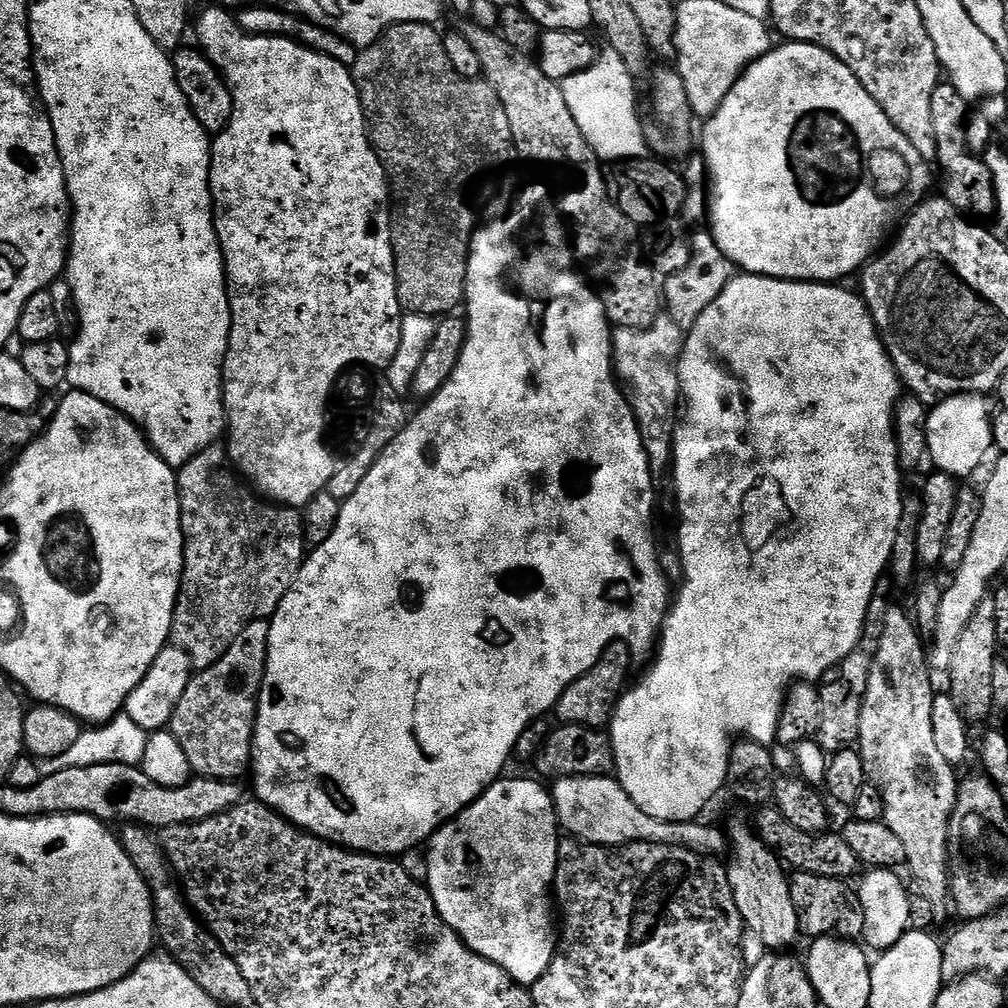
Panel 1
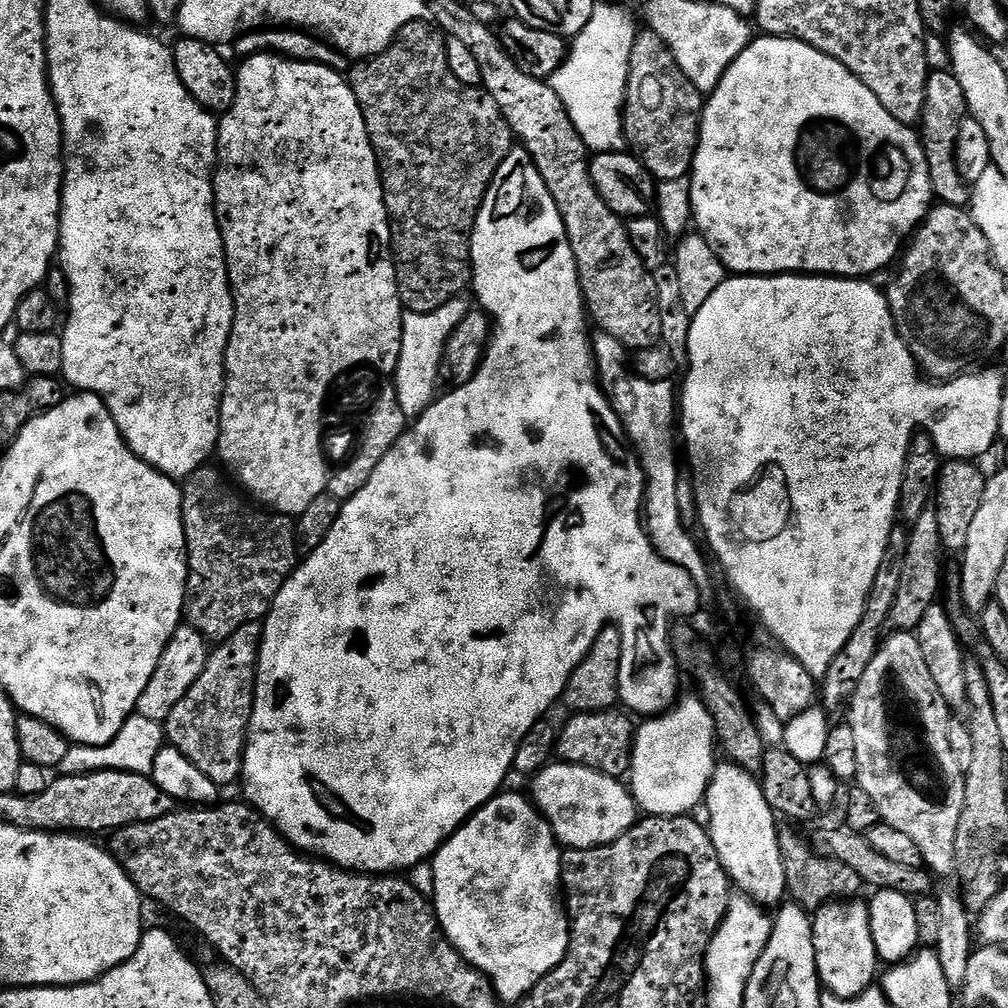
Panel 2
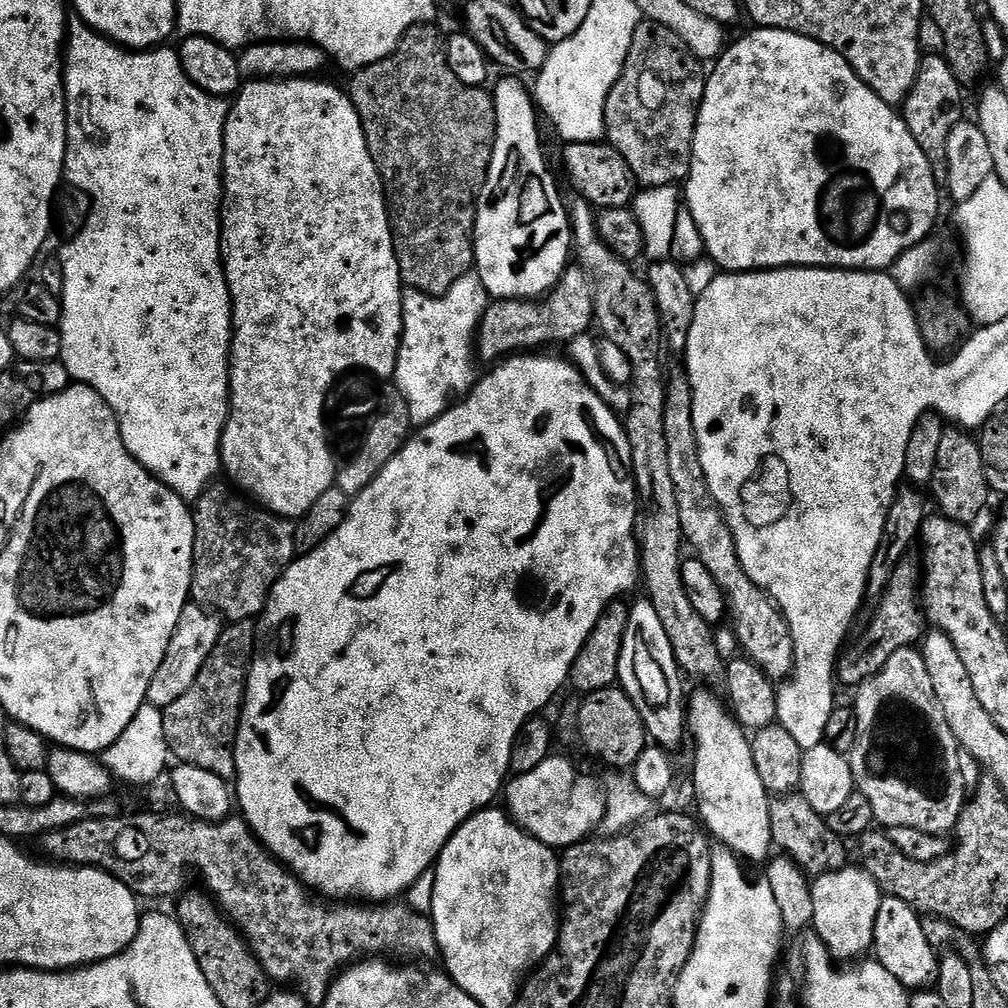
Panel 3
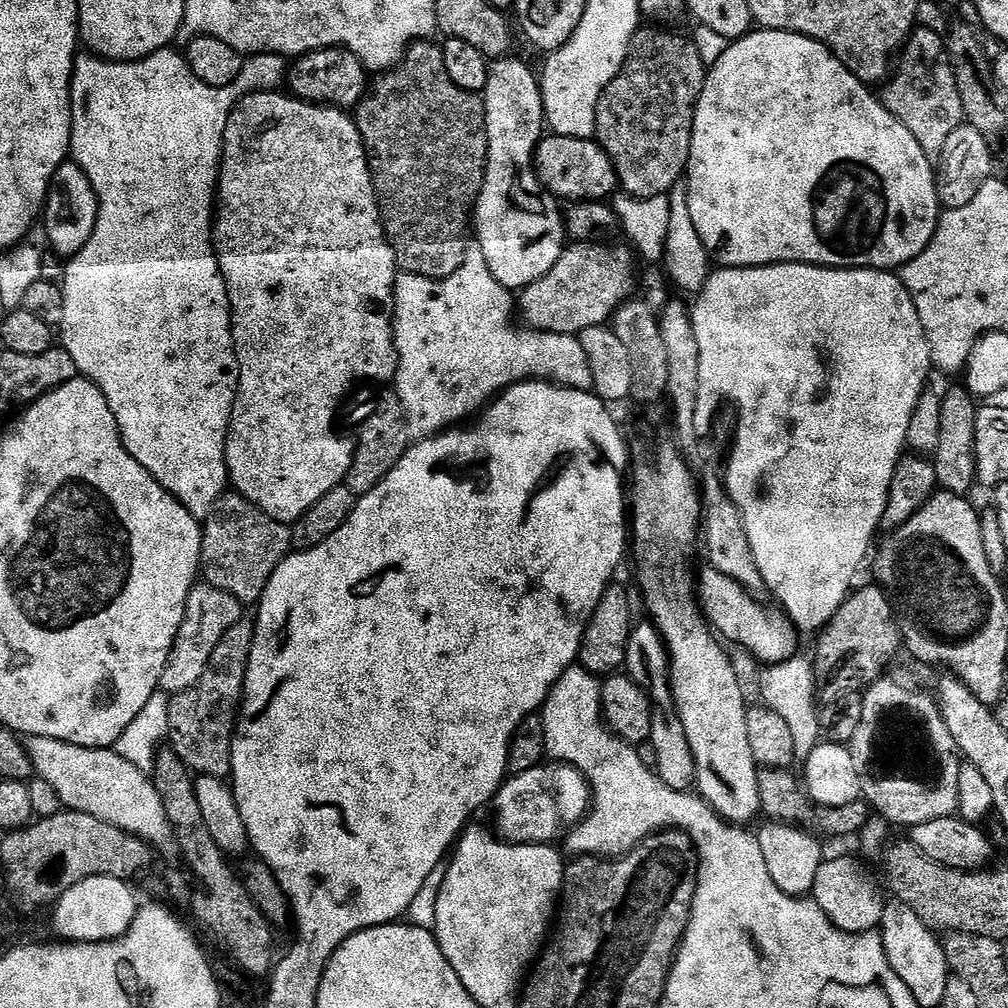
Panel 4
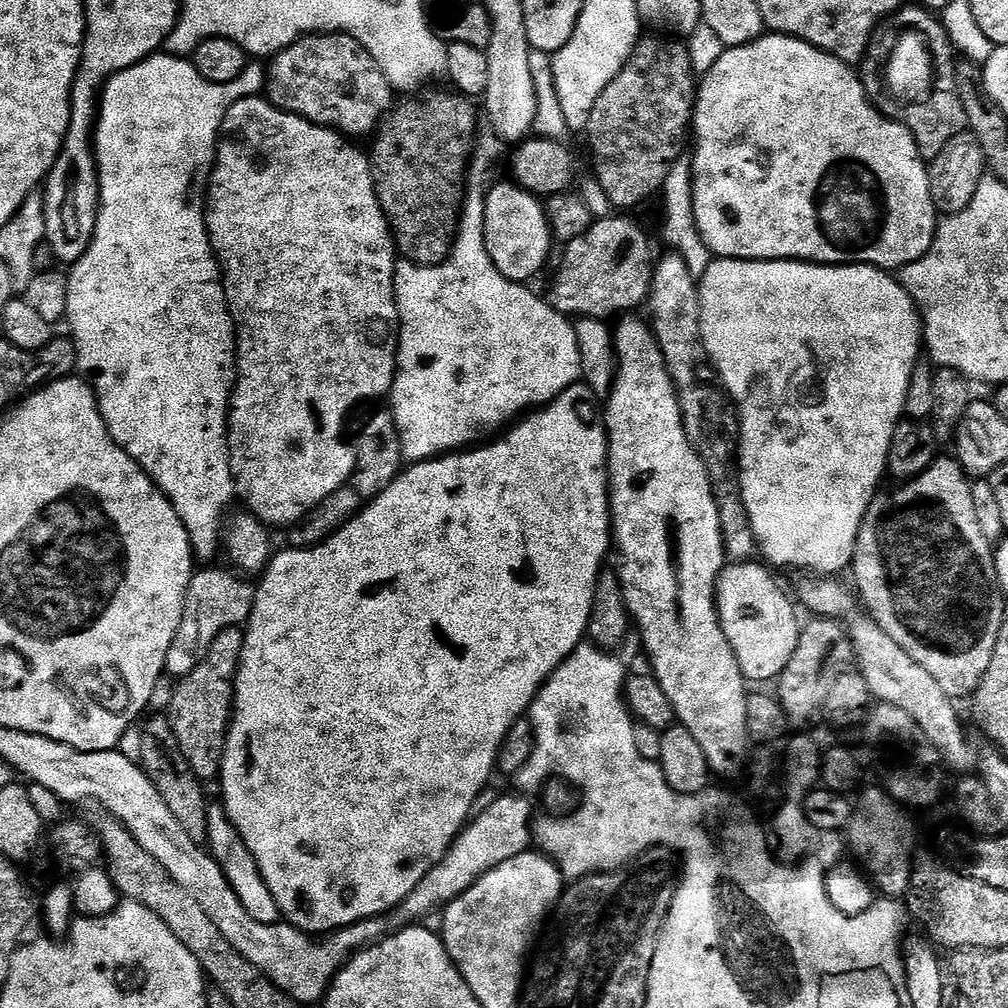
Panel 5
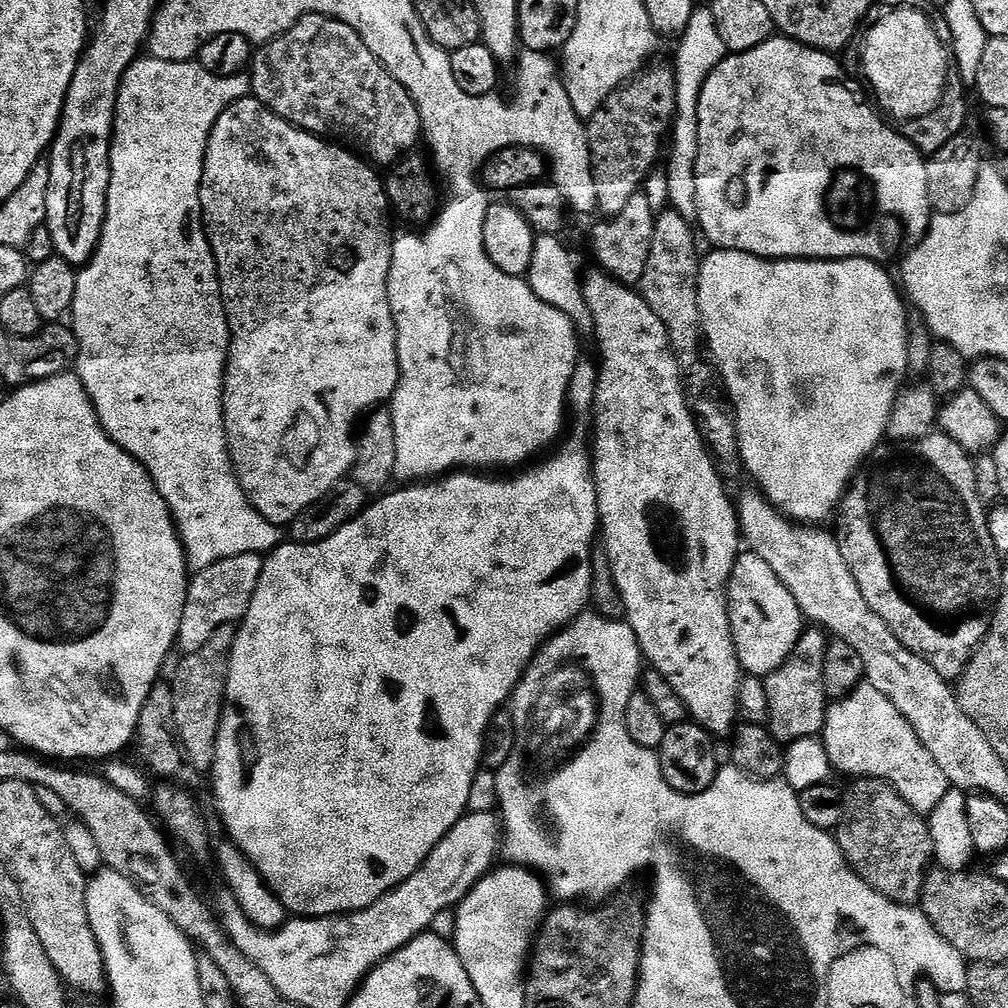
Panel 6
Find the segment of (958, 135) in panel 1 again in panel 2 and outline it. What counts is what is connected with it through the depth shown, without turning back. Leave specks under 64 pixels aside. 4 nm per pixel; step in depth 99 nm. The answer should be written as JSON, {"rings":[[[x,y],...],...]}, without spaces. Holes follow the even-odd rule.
{"rings":[[[951,70],[933,71],[926,82],[926,98],[920,115],[918,135],[920,143],[924,145],[933,197],[941,204],[963,209],[969,207],[970,188],[956,169],[956,142],[958,126],[962,126],[964,117],[967,115],[968,107],[966,94],[962,94],[962,82],[958,82],[958,78]]]}

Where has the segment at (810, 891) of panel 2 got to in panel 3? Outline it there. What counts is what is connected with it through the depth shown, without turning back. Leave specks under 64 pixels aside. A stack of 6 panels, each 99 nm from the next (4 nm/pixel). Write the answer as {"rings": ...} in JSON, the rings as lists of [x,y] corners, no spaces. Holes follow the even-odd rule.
{"rings":[[[801,794],[777,795],[770,803],[772,843],[785,857],[793,860],[804,873],[815,878],[837,871],[849,863],[845,837],[830,830],[827,819],[821,816]]]}

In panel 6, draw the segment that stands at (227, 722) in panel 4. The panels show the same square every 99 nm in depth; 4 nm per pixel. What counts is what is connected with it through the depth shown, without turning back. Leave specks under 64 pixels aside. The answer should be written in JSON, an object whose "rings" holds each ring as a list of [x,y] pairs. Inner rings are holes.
{"rings":[[[227,624],[210,637],[210,642],[202,646],[202,650],[194,650],[183,657],[184,661],[170,677],[174,694],[174,722],[180,745],[188,759],[188,765],[198,774],[212,771],[216,743],[218,742],[218,726],[224,713],[224,695],[228,681],[228,667],[232,657],[232,647],[236,641],[237,625]]]}

